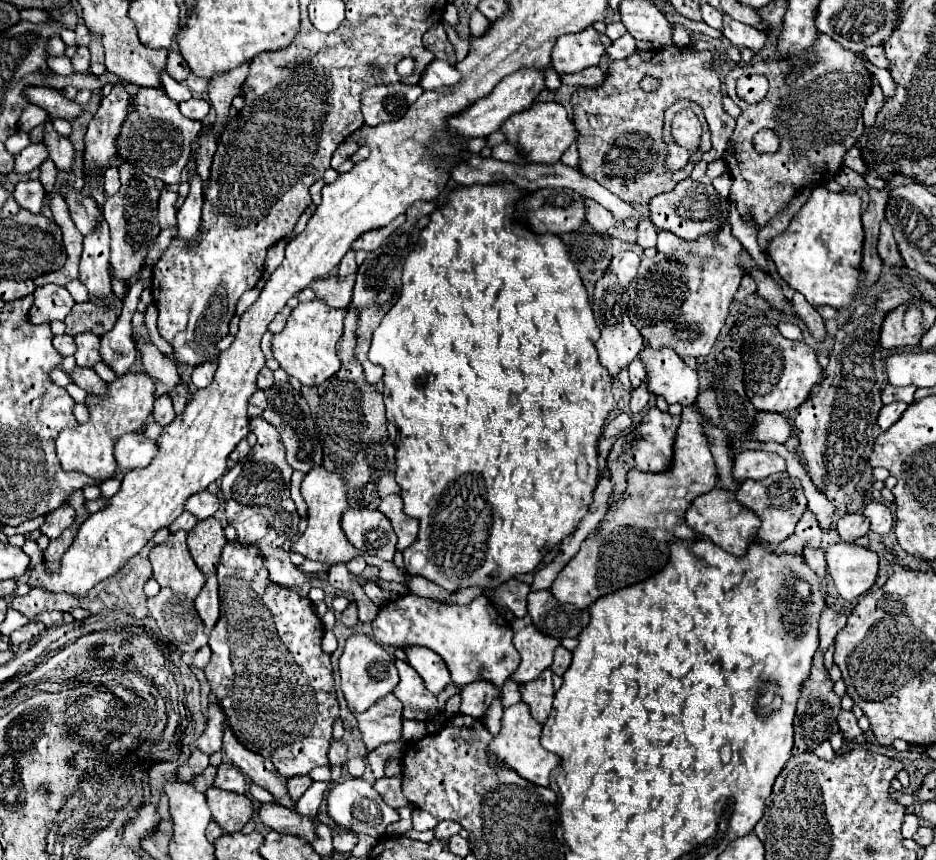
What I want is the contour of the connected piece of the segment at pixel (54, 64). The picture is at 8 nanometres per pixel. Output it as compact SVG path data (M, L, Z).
M49 56L49 68L53 68L55 74L71 74L71 60L67 56Z

